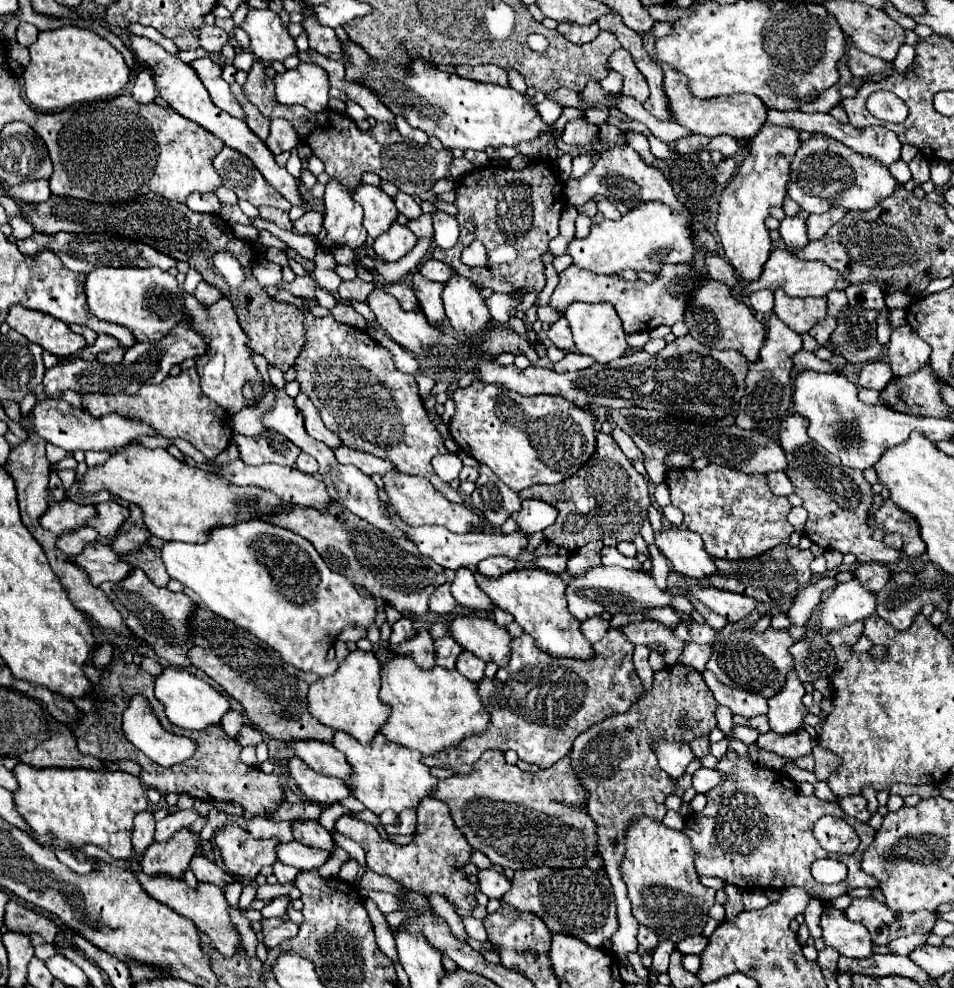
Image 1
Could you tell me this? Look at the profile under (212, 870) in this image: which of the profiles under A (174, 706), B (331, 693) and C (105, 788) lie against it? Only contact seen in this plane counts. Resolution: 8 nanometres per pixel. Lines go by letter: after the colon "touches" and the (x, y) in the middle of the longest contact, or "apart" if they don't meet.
A: apart
B: apart
C: apart

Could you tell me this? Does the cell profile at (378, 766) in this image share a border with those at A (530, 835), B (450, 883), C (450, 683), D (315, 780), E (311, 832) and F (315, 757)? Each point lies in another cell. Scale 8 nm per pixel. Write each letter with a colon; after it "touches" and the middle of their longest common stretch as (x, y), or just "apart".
A: touches (434, 788)
B: touches (422, 800)
C: touches (399, 744)
D: touches (347, 788)
E: apart
F: touches (345, 758)

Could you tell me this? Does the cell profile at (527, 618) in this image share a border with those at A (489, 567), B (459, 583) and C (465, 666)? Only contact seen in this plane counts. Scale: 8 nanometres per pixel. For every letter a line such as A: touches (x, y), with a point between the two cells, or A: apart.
A: touches (494, 577)
B: touches (479, 586)
C: apart

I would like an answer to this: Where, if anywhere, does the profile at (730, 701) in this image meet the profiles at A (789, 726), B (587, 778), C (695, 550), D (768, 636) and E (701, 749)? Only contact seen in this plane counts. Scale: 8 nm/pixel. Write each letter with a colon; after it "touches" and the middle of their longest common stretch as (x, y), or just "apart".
A: touches (767, 706)
B: touches (712, 694)
C: apart
D: touches (742, 689)
E: apart

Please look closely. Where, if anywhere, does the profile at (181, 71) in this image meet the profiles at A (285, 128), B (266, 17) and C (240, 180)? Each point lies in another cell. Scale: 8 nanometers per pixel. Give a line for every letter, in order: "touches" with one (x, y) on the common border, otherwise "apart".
A: touches (269, 148)
B: apart
C: touches (260, 173)

